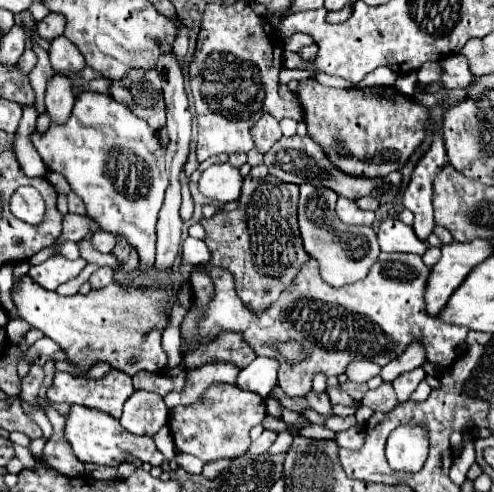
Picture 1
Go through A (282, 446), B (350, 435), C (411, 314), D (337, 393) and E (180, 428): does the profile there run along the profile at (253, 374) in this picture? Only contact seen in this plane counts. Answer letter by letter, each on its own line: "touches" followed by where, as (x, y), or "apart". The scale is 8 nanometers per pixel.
A: apart
B: apart
C: touches (278, 365)
D: apart
E: touches (249, 391)

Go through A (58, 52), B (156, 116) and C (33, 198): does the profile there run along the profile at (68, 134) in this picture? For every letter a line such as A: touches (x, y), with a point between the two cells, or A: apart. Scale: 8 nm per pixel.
A: apart
B: touches (133, 112)
C: apart

